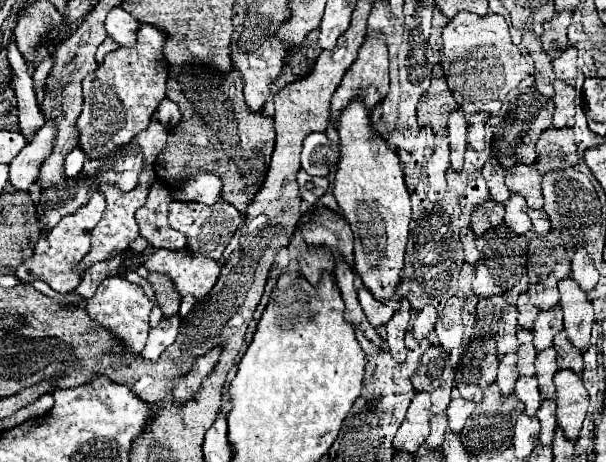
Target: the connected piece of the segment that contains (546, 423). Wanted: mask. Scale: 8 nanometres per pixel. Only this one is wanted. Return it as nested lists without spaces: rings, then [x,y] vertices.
[[[552,398],[544,400],[536,412],[536,418],[540,422],[540,444],[552,446],[552,438],[556,430],[556,402]]]

